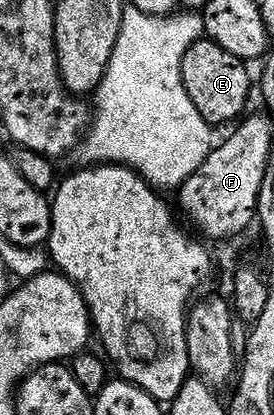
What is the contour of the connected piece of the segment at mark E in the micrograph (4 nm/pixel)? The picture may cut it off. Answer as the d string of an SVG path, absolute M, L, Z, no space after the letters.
M203 40L188 48L182 61L184 84L188 88L188 96L192 96L192 104L196 104L196 112L204 116L211 128L219 128L225 122L237 123L247 113L250 74L246 70L249 70L247 63L232 56L232 52L224 52L224 48L220 48L215 42Z

